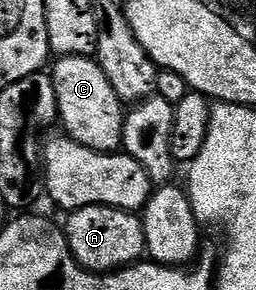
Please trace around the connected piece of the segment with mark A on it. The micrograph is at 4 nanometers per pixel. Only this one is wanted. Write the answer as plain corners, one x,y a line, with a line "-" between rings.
81,207
68,216
69,224
64,224
63,230
71,253
77,259
77,264
87,271
108,273
119,271
130,263
138,262
146,254
145,234
140,218
132,211
120,211
114,207

